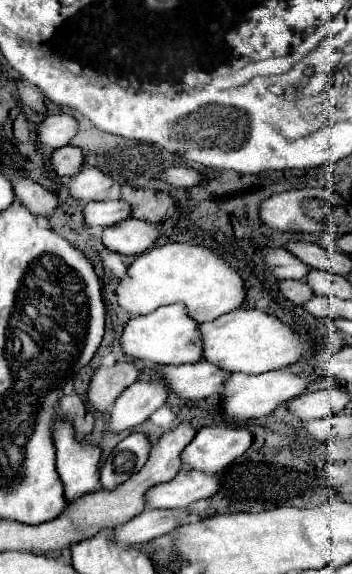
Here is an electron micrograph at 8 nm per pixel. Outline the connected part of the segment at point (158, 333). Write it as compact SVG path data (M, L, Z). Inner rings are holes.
M184 304L162 306L152 314L130 318L122 334L122 350L132 358L152 364L194 364L204 360L198 322L188 316L188 308L184 308Z

